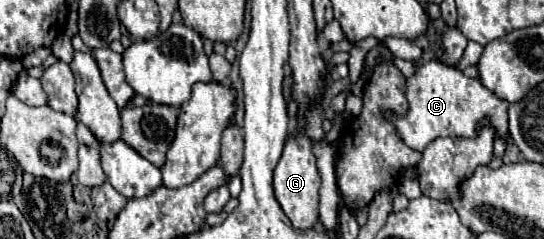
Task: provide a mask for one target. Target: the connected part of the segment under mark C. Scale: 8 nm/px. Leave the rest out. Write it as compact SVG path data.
M437 59L415 65L415 73L405 79L405 97L409 101L405 115L385 109L383 117L395 125L399 139L415 151L423 151L427 143L437 137L473 137L477 121L483 117L491 119L497 135L507 137L509 103L483 87L479 79L465 77L459 69L445 67Z

